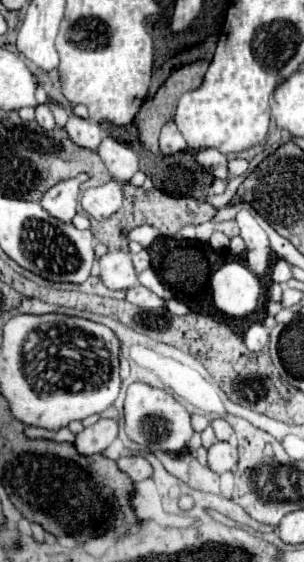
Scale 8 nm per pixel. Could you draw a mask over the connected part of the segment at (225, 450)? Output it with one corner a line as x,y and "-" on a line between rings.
214,443
208,449
208,465
216,473
226,473
232,471
238,463
238,449
230,443

